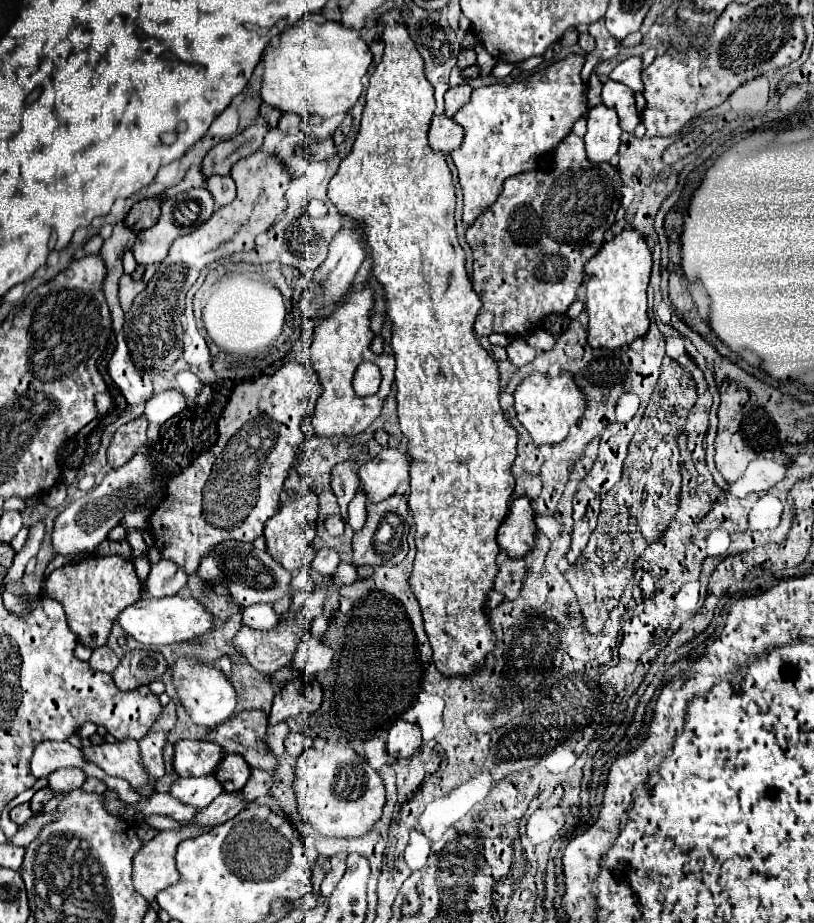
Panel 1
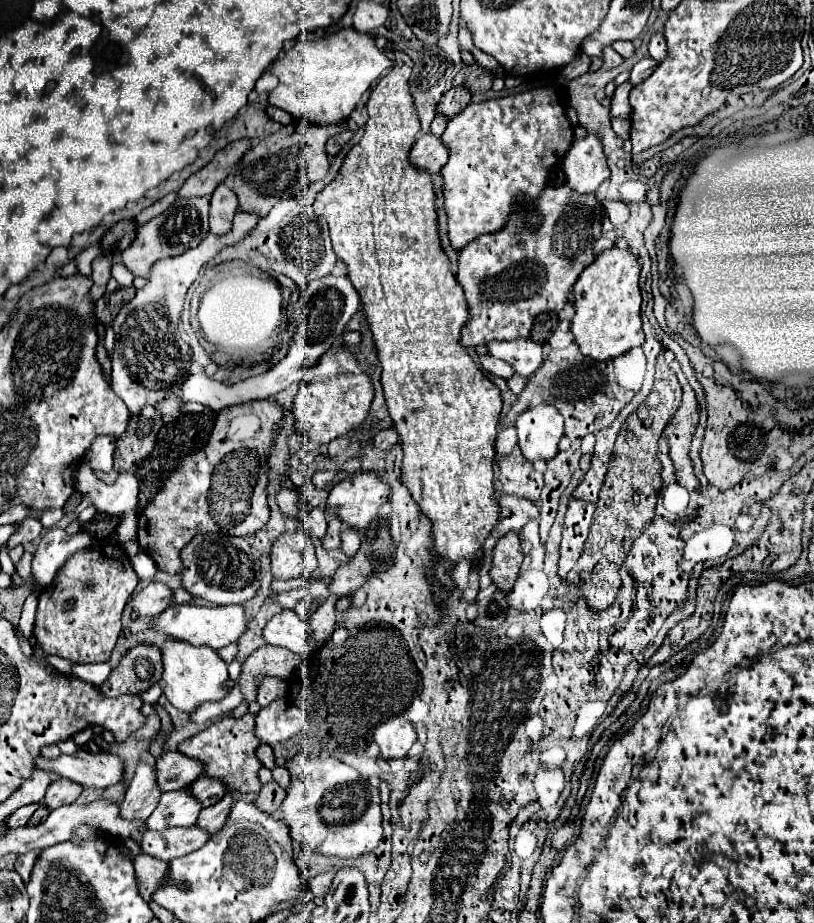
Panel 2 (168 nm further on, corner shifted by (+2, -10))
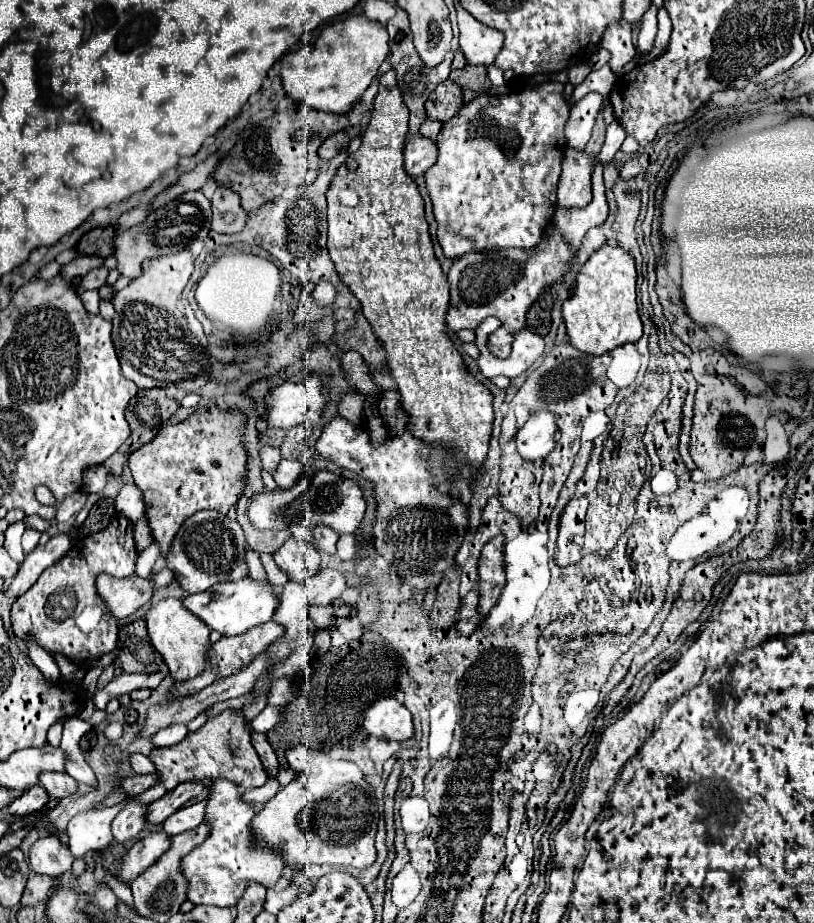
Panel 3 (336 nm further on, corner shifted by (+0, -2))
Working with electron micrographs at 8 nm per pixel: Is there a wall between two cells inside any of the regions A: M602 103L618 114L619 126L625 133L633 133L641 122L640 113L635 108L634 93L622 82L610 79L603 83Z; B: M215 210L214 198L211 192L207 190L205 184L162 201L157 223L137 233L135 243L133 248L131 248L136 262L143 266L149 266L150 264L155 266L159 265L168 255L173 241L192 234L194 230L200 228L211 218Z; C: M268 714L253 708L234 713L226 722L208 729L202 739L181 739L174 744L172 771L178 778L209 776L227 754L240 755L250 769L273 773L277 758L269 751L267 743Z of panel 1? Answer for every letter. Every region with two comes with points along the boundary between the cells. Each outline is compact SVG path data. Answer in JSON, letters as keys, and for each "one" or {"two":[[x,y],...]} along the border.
{"A":"one","B":"one","C":{"two":[[202,739],[214,741],[225,755]]}}

